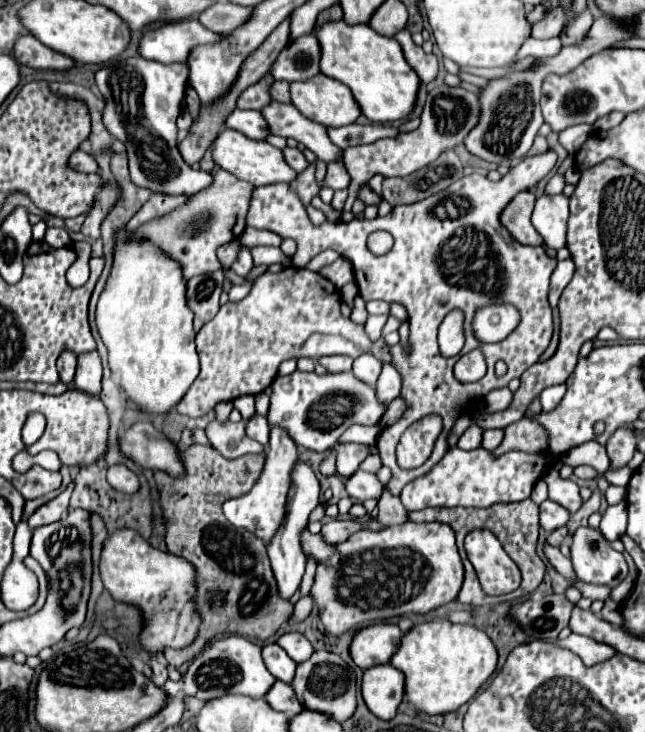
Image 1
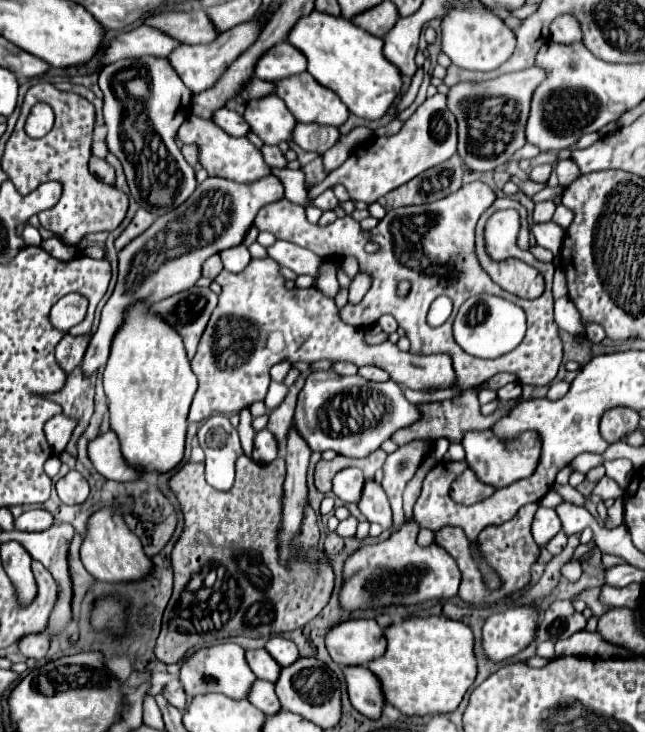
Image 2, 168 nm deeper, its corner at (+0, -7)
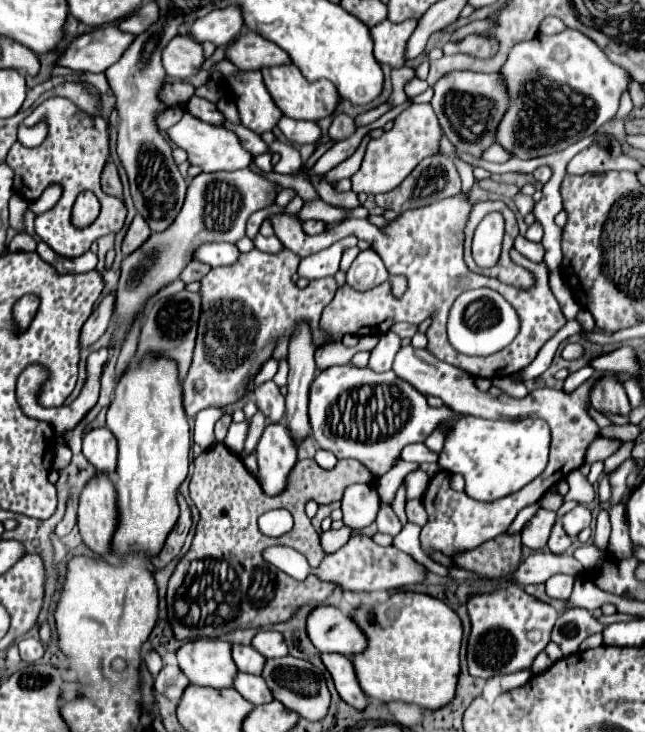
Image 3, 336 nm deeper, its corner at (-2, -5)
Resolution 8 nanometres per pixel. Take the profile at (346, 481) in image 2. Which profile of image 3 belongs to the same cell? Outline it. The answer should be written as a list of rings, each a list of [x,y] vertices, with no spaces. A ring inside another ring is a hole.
[[[351,484],[343,492],[343,522],[359,532],[369,526],[379,510],[379,496],[373,484]]]

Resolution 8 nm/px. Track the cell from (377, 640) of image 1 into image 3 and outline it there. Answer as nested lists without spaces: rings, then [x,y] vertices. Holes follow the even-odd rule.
[[[319,606],[307,618],[307,632],[319,652],[335,652],[347,658],[365,652],[367,636],[349,614],[335,606]]]

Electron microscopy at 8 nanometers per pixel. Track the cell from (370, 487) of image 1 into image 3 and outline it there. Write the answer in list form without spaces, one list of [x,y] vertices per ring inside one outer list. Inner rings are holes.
[[[381,502],[375,522],[379,526],[379,532],[383,532],[383,534],[397,536],[401,532],[401,522],[399,522],[399,518],[395,516],[395,512],[391,510],[391,506],[387,502]]]

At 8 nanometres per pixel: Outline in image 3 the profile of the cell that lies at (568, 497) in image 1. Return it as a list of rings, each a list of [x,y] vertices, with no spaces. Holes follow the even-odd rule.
[[[575,506],[561,518],[561,524],[571,538],[577,538],[577,534],[591,524],[591,512],[585,506]]]

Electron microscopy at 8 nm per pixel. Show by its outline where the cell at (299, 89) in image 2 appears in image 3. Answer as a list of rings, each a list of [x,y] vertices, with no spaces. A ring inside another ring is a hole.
[[[293,64],[289,66],[275,66],[275,68],[263,68],[263,80],[265,86],[269,90],[269,94],[273,96],[275,104],[281,108],[281,112],[289,118],[297,118],[297,120],[321,120],[331,116],[337,106],[339,106],[339,92],[335,92],[335,86],[329,80],[317,80],[317,82],[309,82],[299,68],[295,68]]]

